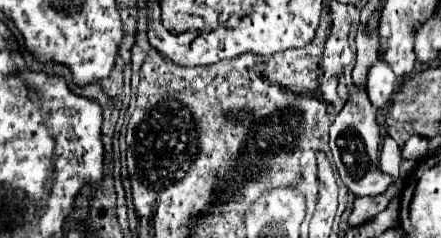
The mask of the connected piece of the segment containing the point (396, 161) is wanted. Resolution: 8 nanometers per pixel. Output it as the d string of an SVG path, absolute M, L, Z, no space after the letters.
M386 136L384 144L382 144L382 150L380 150L380 170L384 174L390 174L392 176L392 184L396 184L398 180L398 166L400 166L400 148L396 146L396 142Z

